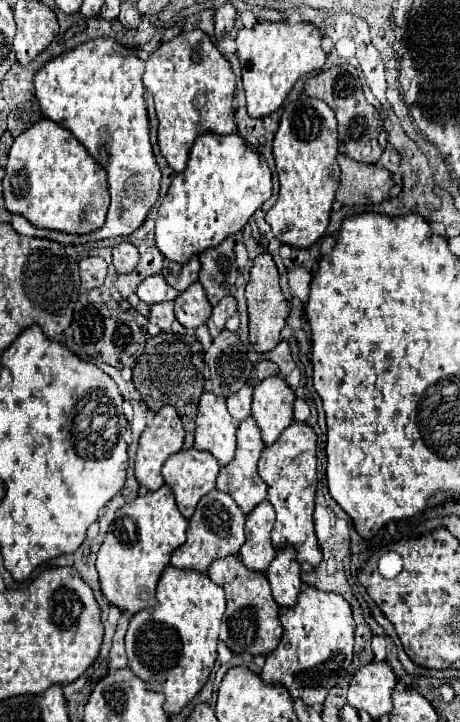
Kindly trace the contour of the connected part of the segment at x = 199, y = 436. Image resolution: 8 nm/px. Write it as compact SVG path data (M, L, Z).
M205 391L199 399L195 449L209 451L221 465L227 465L235 453L237 421L229 415L225 397Z

